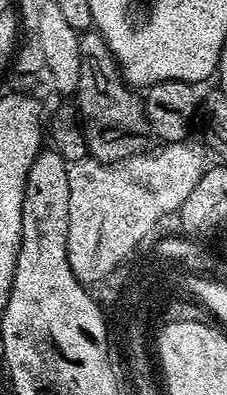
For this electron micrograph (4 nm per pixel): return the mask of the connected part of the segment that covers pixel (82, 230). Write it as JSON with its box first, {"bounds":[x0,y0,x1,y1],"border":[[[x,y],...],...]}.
{"bounds":[68,140,208,283],"border":[[[201,140],[172,141],[163,144],[155,153],[143,151],[131,153],[122,161],[96,161],[85,159],[71,164],[68,168],[68,263],[83,283],[102,283],[111,272],[121,266],[125,257],[149,235],[154,224],[165,213],[177,214],[184,199],[192,195],[192,187],[200,183],[206,174],[208,149]]]}

